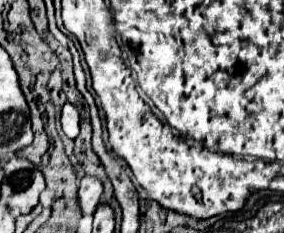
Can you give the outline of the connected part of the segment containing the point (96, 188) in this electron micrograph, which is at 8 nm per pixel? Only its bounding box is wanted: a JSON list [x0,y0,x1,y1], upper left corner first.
[78,176,102,214]

